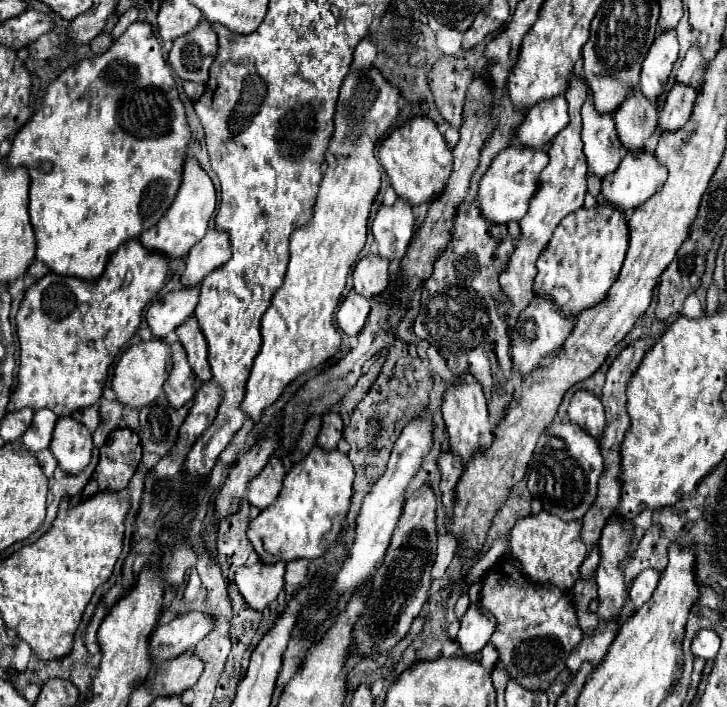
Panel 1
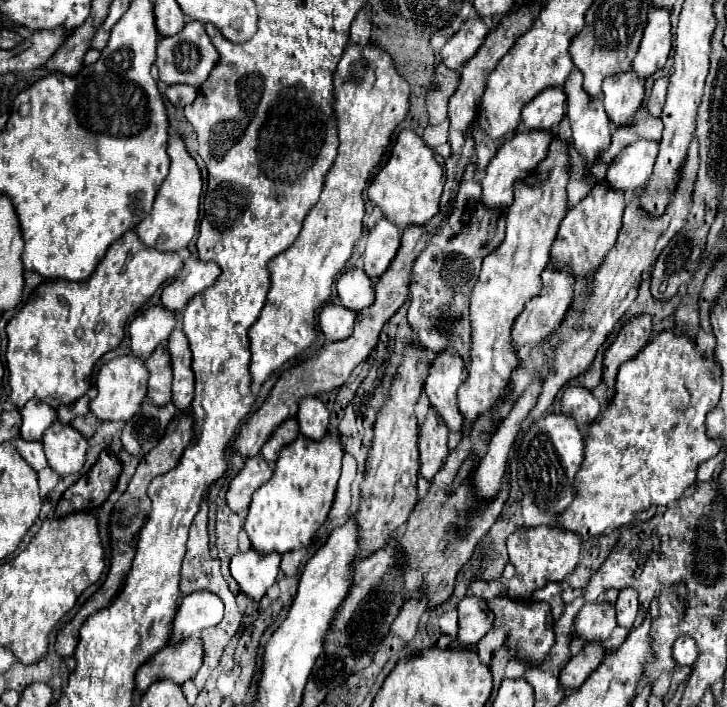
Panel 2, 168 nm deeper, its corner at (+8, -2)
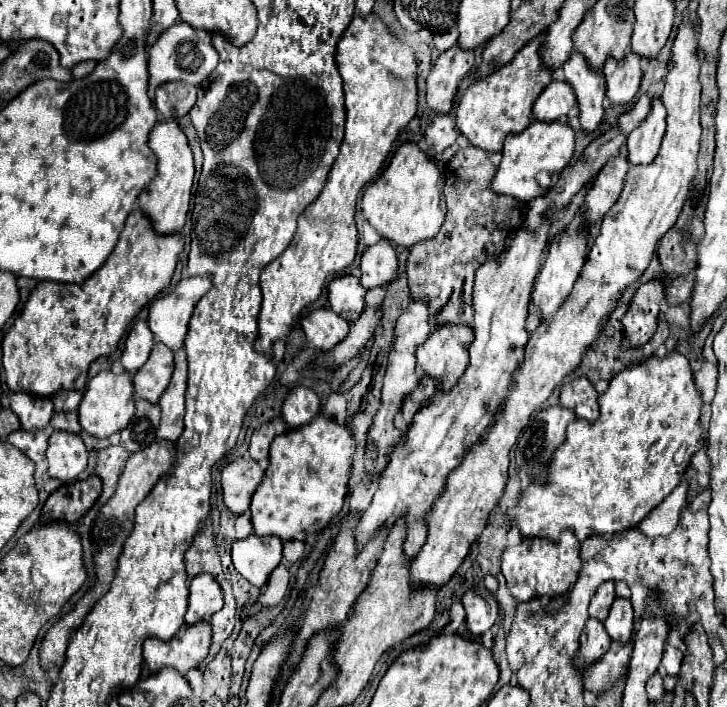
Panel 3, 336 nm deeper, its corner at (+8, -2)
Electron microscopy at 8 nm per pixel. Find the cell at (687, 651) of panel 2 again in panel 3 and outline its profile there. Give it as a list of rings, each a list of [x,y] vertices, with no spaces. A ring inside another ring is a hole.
[[[666,644],[666,650],[664,650],[664,654],[662,654],[662,662],[660,662],[660,664],[662,664],[662,668],[664,668],[664,672],[666,672],[668,676],[676,676],[678,670],[680,670],[682,658],[684,658],[684,654],[682,654],[680,648],[674,648],[674,646]]]

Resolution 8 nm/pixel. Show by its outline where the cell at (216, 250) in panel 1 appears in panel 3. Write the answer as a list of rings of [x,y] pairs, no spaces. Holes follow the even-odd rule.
[[[194,276],[178,282],[176,290],[158,298],[150,306],[148,326],[152,334],[166,344],[172,352],[184,346],[184,338],[188,332],[188,322],[194,312],[198,300],[210,290],[208,276]]]

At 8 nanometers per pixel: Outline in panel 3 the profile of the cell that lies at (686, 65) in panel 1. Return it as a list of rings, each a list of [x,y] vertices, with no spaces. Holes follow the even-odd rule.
[[[642,94],[642,96],[638,98],[638,102],[636,102],[628,112],[624,112],[624,114],[618,116],[618,120],[616,120],[618,130],[622,130],[622,134],[630,134],[630,132],[648,116],[648,112],[650,112],[650,102],[652,102],[652,96]]]

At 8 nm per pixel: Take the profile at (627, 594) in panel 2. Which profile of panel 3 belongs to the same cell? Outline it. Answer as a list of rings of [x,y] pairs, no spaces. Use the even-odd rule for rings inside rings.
[[[616,598],[608,618],[604,620],[604,626],[610,634],[610,638],[618,644],[630,644],[634,636],[634,610],[630,600]]]

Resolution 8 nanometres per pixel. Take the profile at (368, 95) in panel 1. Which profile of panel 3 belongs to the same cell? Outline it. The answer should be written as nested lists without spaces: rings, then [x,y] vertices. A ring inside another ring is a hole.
[[[356,14],[352,18],[352,22],[348,24],[348,28],[344,30],[342,38],[336,44],[336,64],[344,80],[344,94],[346,94],[346,136],[320,196],[300,214],[298,230],[290,246],[282,252],[282,256],[270,262],[260,274],[260,290],[264,300],[262,300],[262,310],[258,318],[260,336],[256,340],[256,348],[258,352],[264,352],[264,354],[272,348],[272,344],[278,338],[284,338],[290,334],[292,324],[300,316],[302,308],[306,304],[312,304],[320,296],[326,278],[330,274],[342,272],[346,266],[352,264],[356,256],[356,246],[358,246],[358,236],[356,236],[358,232],[354,222],[358,194],[364,188],[364,184],[372,182],[378,176],[378,170],[382,168],[386,156],[392,150],[398,130],[402,130],[416,114],[416,66],[418,66],[416,54],[394,32],[390,32],[388,26],[376,14],[368,14],[368,16]]]

